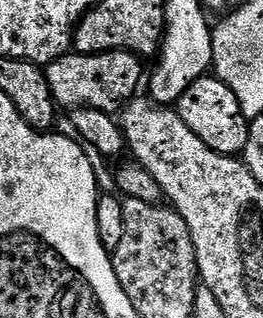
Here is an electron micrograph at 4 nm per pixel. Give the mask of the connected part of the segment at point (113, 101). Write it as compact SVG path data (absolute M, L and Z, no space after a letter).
M105 51L99 55L80 55L67 53L61 55L56 61L45 64L44 70L48 77L48 85L52 89L52 97L59 108L73 109L75 107L87 107L118 113L118 110L133 97L138 91L138 86L143 86L144 71L142 75L142 63L139 56L132 51Z

